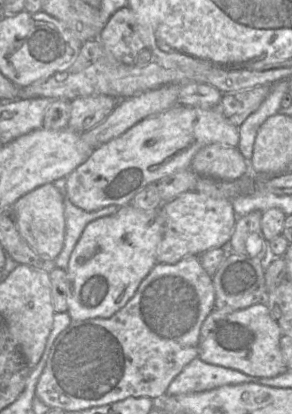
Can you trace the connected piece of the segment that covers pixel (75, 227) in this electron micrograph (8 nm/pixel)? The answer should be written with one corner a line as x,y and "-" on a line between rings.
66,177
53,182
54,186
63,195
65,207
65,239
60,254
54,260
56,266
67,272
71,254
88,223
98,218
115,214
121,206
109,205
93,212
87,212
75,206
67,196

